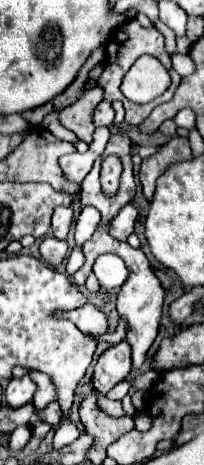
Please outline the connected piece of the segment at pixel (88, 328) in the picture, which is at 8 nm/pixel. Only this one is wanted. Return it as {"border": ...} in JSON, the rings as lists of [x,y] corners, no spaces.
{"border":[[[85,304],[68,312],[61,312],[59,316],[73,322],[85,334],[95,334],[95,336],[107,334],[107,314],[93,304]]]}

